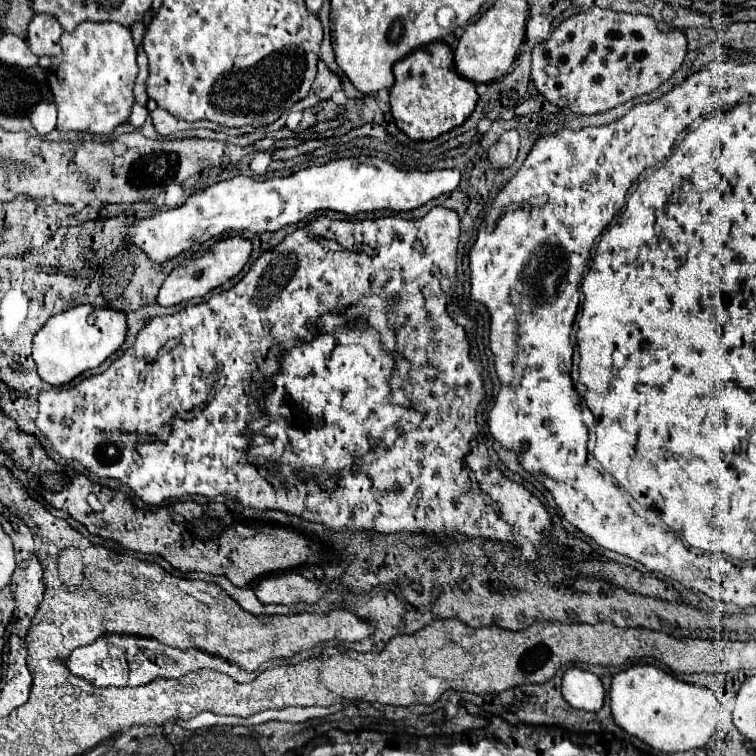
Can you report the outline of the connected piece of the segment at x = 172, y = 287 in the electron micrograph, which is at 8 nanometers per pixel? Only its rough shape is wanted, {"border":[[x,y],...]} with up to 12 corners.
{"border":[[252,242],[198,250],[160,286],[158,304],[200,298],[244,268]]}

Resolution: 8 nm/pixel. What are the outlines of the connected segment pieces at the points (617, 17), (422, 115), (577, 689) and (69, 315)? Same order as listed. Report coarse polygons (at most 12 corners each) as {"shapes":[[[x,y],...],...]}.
{"shapes":[[[590,8],[532,50],[552,104],[600,114],[656,90],[688,40]],[[444,42],[394,64],[390,108],[414,142],[434,140],[474,110]],[[578,666],[562,678],[562,696],[574,710],[604,706],[600,678]],[[76,306],[34,336],[38,376],[58,388],[126,338],[126,314]]]}

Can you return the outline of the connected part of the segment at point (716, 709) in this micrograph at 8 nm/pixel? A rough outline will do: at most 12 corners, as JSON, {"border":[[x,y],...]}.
{"border":[[656,666],[612,678],[616,724],[658,752],[710,744],[712,690]]}

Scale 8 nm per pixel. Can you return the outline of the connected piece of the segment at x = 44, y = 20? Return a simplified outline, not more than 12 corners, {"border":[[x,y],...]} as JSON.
{"border":[[36,14],[28,26],[32,54],[60,54],[60,22]]}

